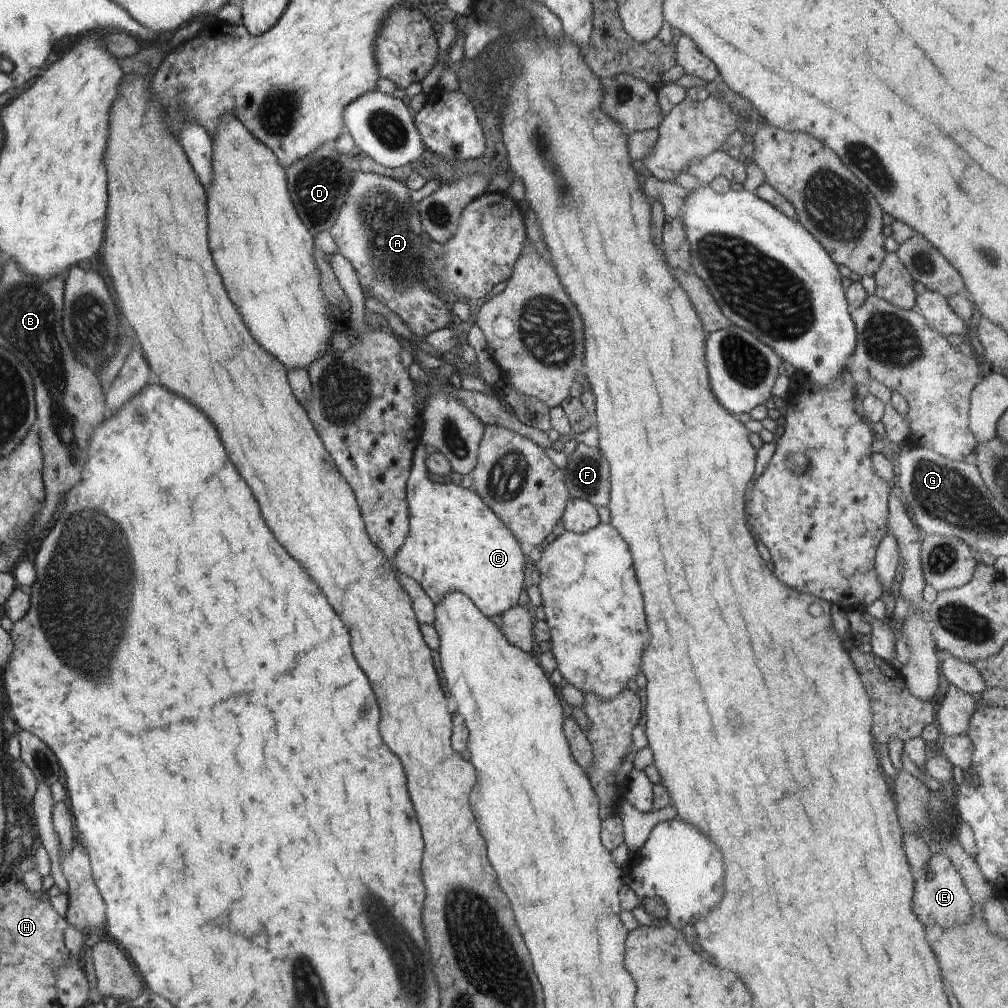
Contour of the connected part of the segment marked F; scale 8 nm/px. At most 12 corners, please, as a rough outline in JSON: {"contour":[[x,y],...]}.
{"contour":[[578,443],[562,472],[570,498],[610,502],[600,450]]}

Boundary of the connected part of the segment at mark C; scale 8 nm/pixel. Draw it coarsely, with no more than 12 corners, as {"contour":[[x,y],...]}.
{"contour":[[418,443],[393,558],[434,604],[518,606],[527,549]]}

